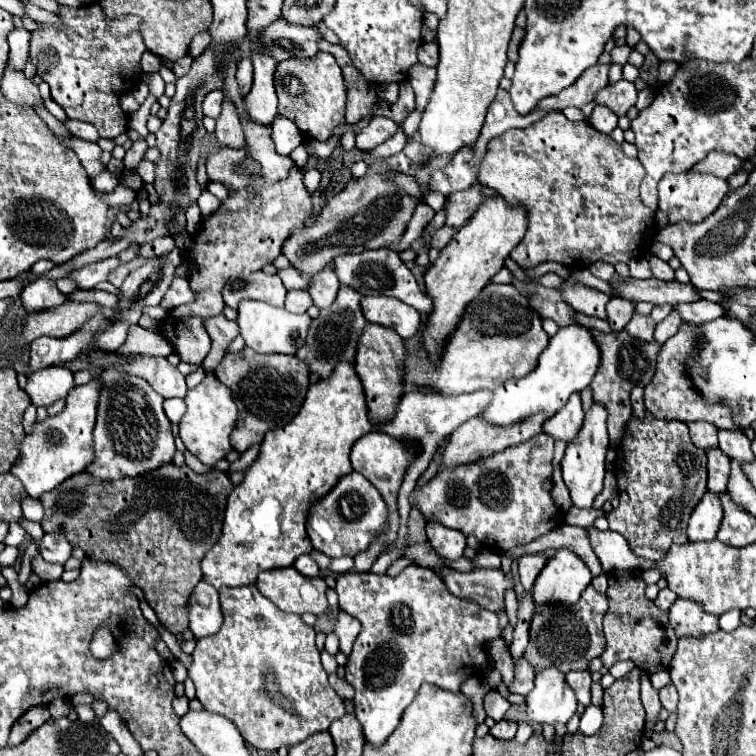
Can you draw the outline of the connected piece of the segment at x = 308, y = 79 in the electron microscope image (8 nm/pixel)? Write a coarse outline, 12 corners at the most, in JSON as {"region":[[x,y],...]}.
{"region":[[331,53],[281,61],[279,113],[327,141],[347,89]]}

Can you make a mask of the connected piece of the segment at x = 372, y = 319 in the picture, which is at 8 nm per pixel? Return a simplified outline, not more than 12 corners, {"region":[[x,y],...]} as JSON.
{"region":[[385,295],[363,297],[369,323],[411,339],[423,323],[417,309]]}

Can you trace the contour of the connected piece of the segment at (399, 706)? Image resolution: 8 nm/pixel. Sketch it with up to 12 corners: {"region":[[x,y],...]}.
{"region":[[423,567],[337,575],[375,747],[423,681],[487,673],[499,617]]}

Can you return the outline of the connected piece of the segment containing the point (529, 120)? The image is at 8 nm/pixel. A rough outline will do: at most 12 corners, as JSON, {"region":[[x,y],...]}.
{"region":[[499,89],[474,145],[480,163],[493,137],[513,127],[529,127],[549,111],[523,117],[507,91]]}

